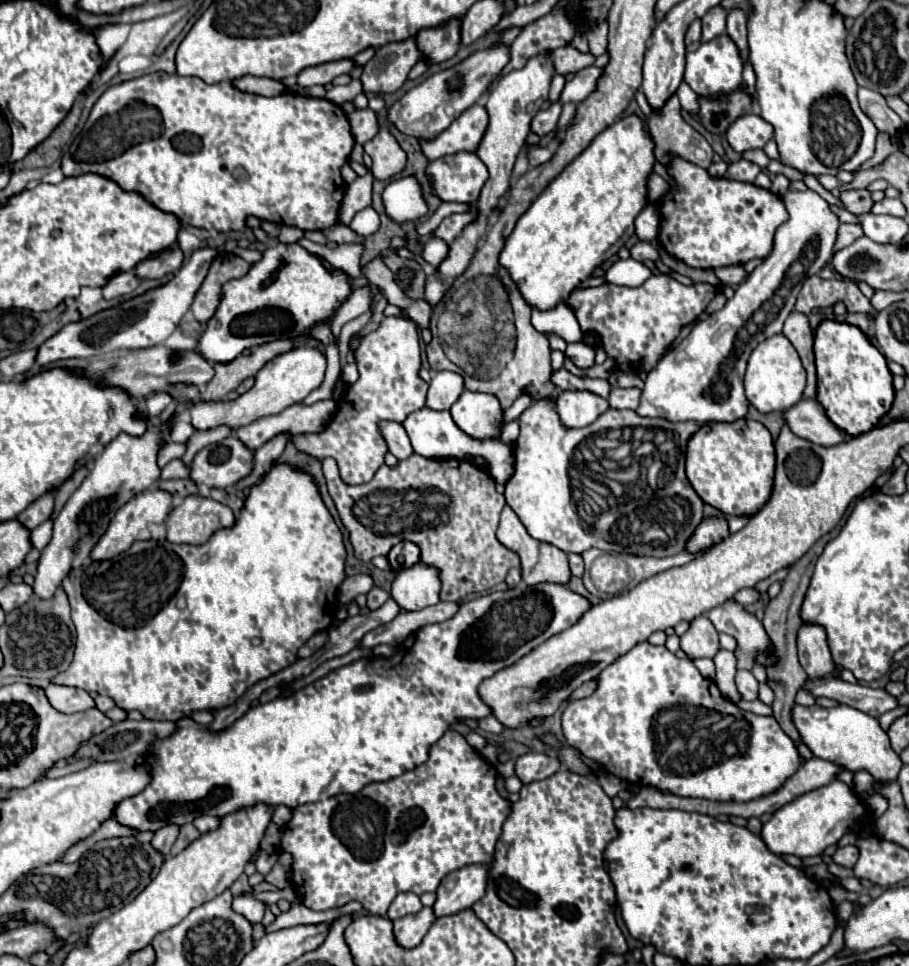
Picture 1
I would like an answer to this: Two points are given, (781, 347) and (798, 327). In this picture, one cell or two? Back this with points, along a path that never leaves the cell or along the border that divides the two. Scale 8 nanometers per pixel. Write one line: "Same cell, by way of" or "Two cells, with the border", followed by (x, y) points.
Two cells, with the border (782, 333), (795, 346), (805, 367), (807, 377), (804, 397)

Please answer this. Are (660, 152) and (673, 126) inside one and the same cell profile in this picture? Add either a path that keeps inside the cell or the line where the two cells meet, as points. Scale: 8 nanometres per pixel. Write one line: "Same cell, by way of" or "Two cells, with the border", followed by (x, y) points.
Same cell, by way of (669, 140)

